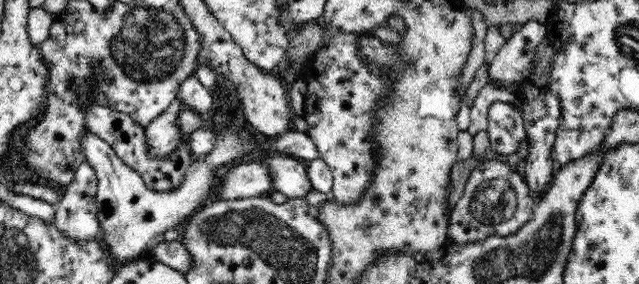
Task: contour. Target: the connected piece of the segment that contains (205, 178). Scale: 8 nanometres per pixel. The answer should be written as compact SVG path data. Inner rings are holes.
M233 128L223 130L223 134L219 134L217 142L219 144L215 146L215 150L203 162L193 162L195 164L193 168L189 166L189 172L181 180L181 188L167 194L167 192L147 190L139 172L135 172L135 168L127 166L119 158L119 154L111 148L111 144L107 144L105 140L101 140L99 136L95 136L91 132L83 134L83 152L99 180L99 188L97 188L97 216L99 216L99 224L101 224L99 240L103 240L109 256L117 264L143 258L147 254L147 244L155 234L159 234L167 228L175 228L177 224L183 226L183 222L193 214L193 210L199 208L201 202L209 196L211 186L213 186L213 176L215 176L213 170L219 164L227 164L233 158L239 158L239 154L241 156L253 154L257 150L269 150L273 154L281 152L281 154L293 156L297 160L303 160L305 164L321 158L309 132L301 132L301 130L293 130L293 128L287 134L279 136L273 144L271 142L261 144L251 134L247 136L245 130L233 130Z

